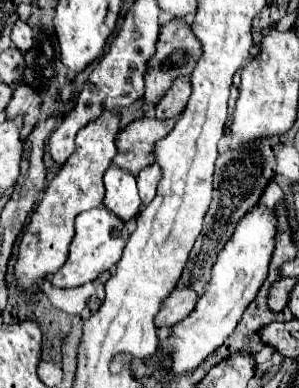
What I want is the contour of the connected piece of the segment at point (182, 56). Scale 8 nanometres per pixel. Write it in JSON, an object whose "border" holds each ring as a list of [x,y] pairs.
{"border":[[[173,18],[165,26],[161,26],[159,42],[157,42],[157,52],[155,58],[151,58],[151,66],[147,70],[147,96],[145,96],[145,110],[149,106],[155,106],[157,100],[163,96],[163,92],[173,84],[175,78],[179,76],[191,76],[195,64],[199,62],[203,54],[203,46],[197,40],[197,36],[191,32],[189,22],[183,18]]]}

